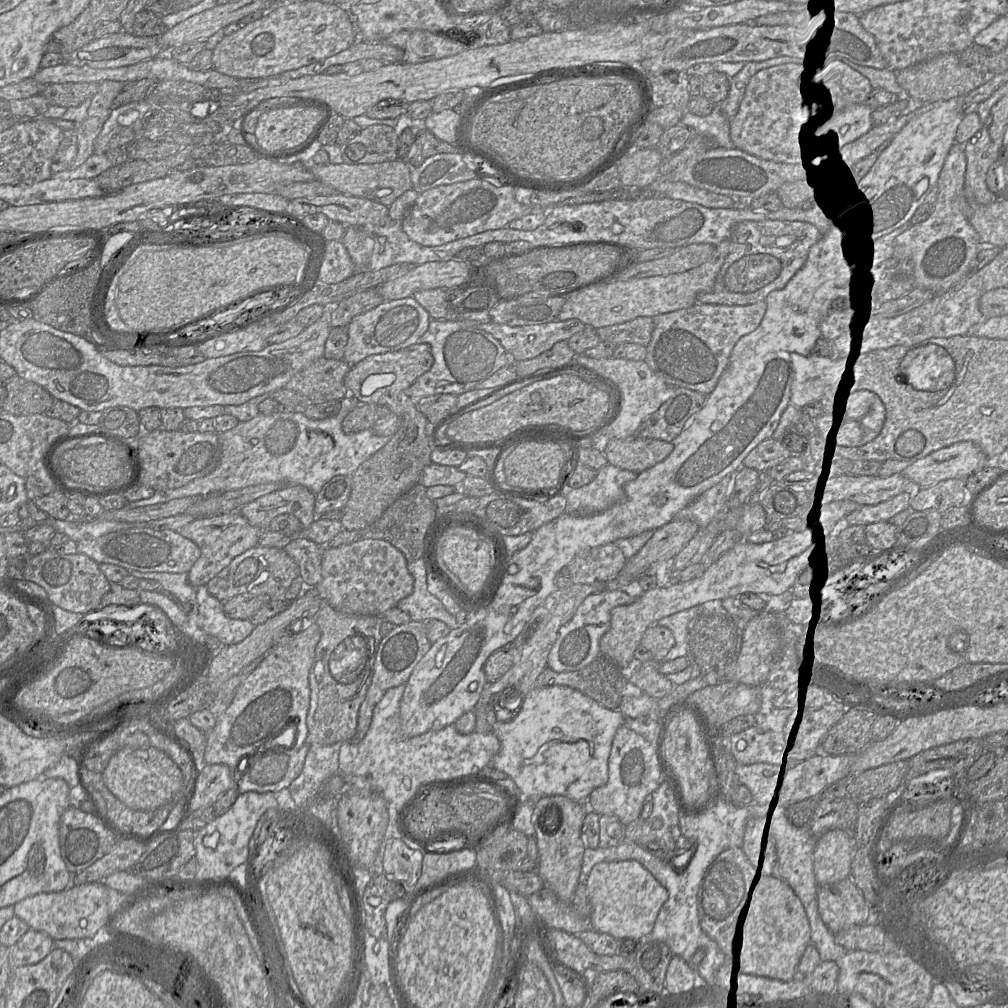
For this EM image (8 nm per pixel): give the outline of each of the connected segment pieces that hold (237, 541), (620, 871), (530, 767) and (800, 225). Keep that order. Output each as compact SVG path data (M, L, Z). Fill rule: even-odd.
M239 512L195 518L179 528L178 533L193 541L200 549L200 556L188 571L188 582L192 586L206 585L236 556L258 544L262 529L251 525Z
M636 860L595 864L586 879L586 889L593 930L618 940L646 939L653 929L660 908L668 899L666 888Z
M567 686L533 688L525 695L520 711L509 721L496 718L497 707L505 709L511 697L518 697L515 688L506 688L493 698L487 714L492 732L499 739L501 747L491 760L491 765L508 775L521 794L531 800L543 796L561 795L569 799L587 803L591 792L608 781L608 759L612 741L618 728L625 724L625 718L619 710L608 709L580 691Z
M765 219L743 221L731 232L731 250L710 292L697 295L697 303L747 305L765 300L774 290L782 289L805 264L809 250L822 234L817 222Z

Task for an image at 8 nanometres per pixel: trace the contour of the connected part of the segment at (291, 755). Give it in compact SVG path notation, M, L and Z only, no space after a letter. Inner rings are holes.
M313 622L306 630L283 634L278 642L266 652L262 662L238 686L232 703L222 714L217 716L215 727L207 733L207 746L204 751L205 764L227 765L232 770L233 786L237 788L239 794L249 791L260 793L279 792L283 788L288 788L293 780L300 775L310 747L307 743L308 729L306 723L310 703L309 672L314 661L315 649L320 637L321 631L315 622Z

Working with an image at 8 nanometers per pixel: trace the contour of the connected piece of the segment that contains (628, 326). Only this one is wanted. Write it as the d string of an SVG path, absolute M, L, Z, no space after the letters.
M640 317L635 320L597 329L603 342L615 344L641 344L648 346L654 331L654 318Z

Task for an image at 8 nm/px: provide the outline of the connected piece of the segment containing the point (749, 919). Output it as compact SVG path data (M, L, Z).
M764 876L747 900L740 927L725 958L744 971L787 982L798 977L798 965L810 940L808 917L794 890L783 876Z

